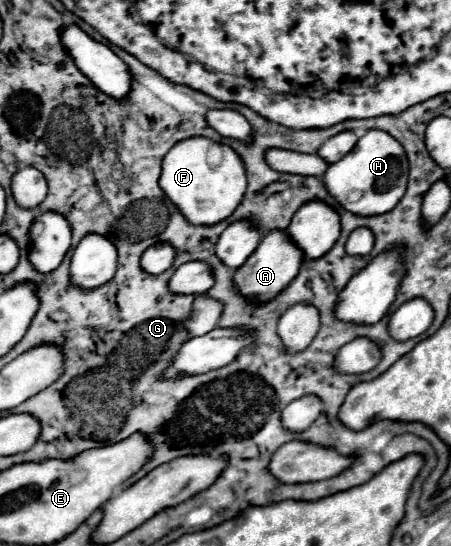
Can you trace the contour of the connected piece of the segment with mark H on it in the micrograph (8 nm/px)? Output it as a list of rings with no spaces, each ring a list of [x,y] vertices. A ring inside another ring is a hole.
[[[368,130],[362,138],[358,138],[352,152],[328,166],[320,180],[324,182],[328,194],[334,196],[344,210],[356,216],[378,216],[390,212],[404,196],[408,182],[408,158],[400,142],[388,136],[388,132]],[[350,192],[360,192],[360,198],[356,202],[350,202]]]

